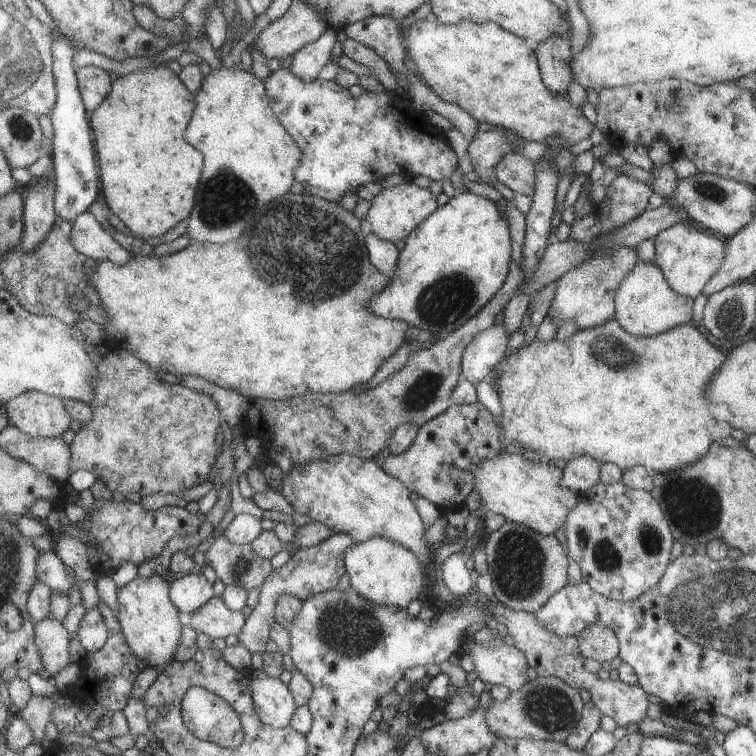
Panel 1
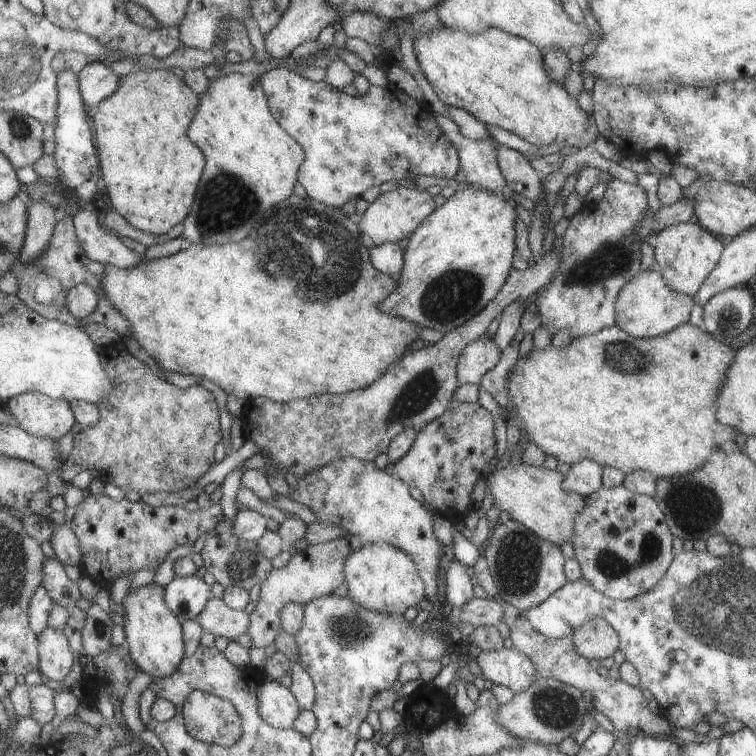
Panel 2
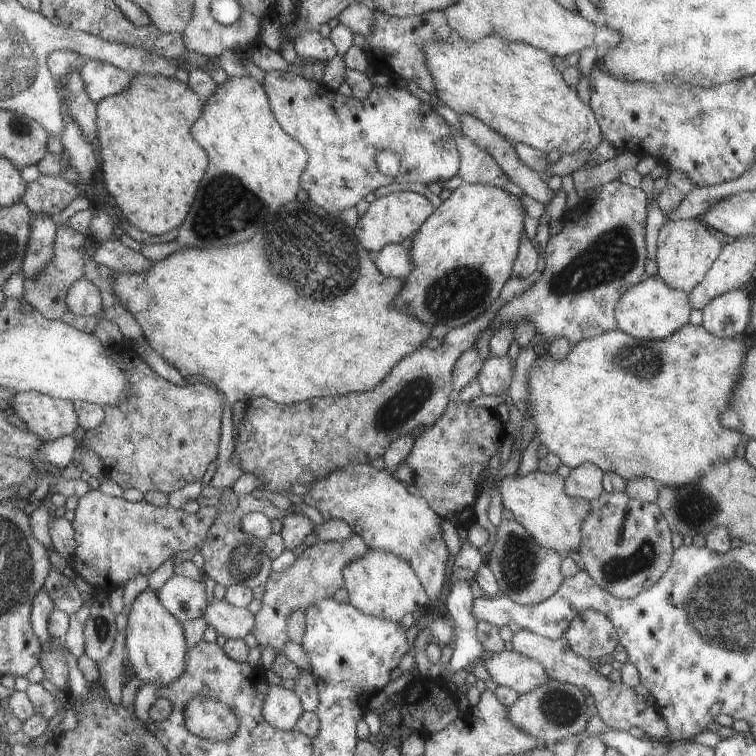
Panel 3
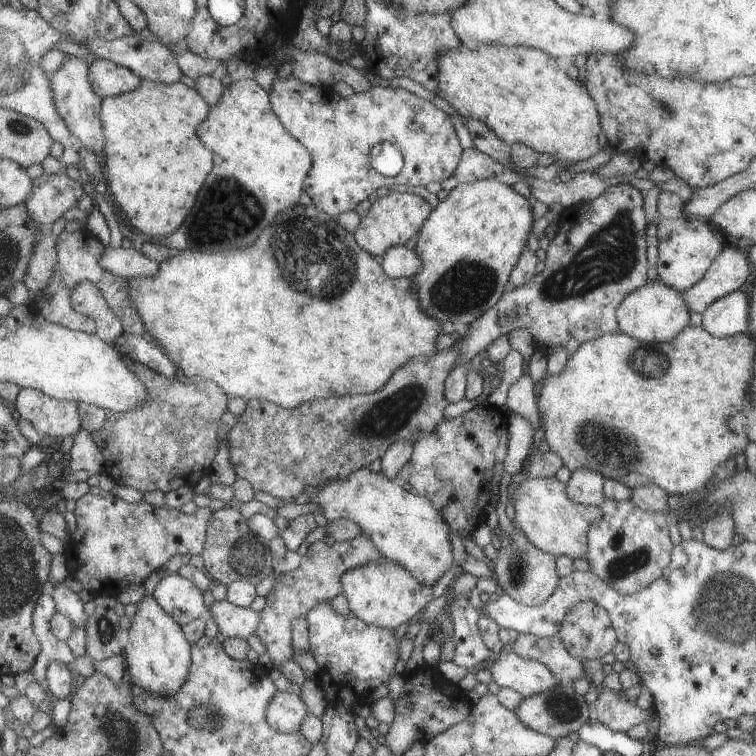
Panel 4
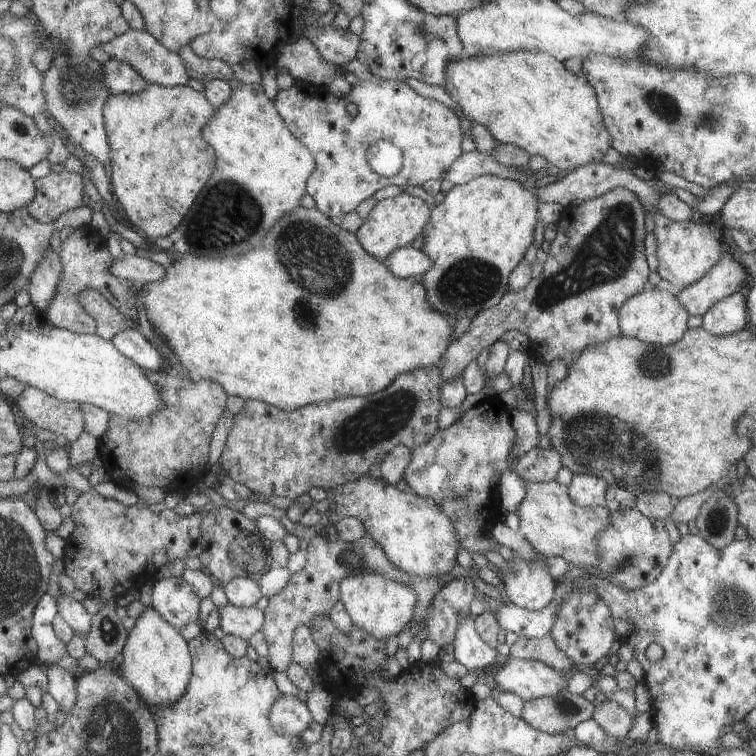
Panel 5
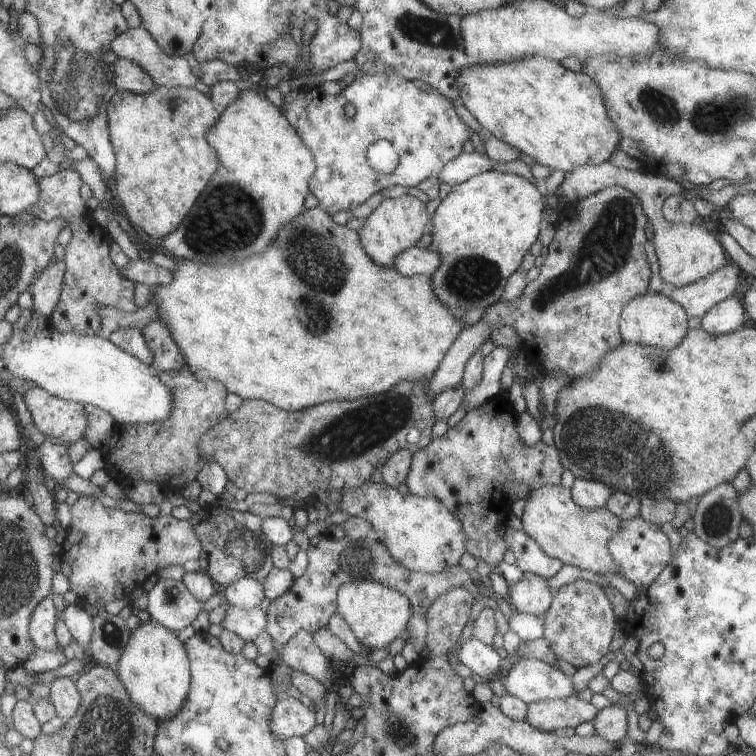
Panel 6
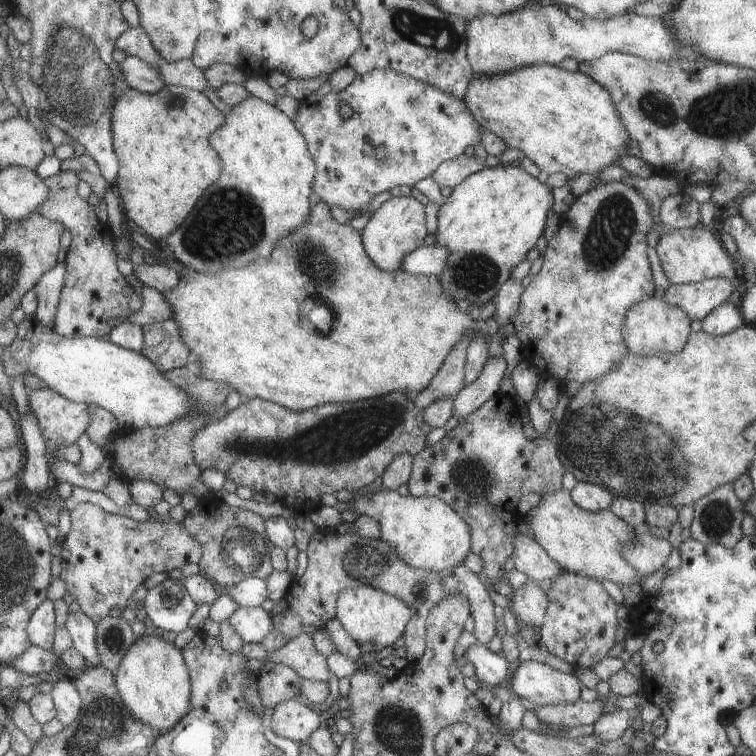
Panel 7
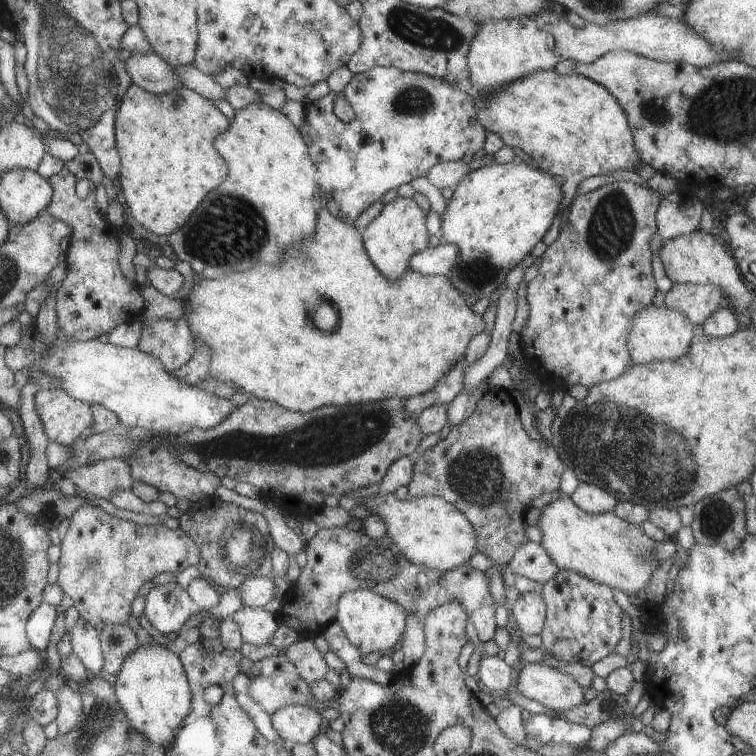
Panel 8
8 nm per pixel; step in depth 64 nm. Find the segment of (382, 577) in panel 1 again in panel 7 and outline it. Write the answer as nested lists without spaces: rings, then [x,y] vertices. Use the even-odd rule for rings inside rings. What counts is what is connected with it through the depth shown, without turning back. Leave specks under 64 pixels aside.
[[[363,584],[343,589],[337,596],[334,616],[359,646],[361,653],[375,652],[391,646],[405,632],[407,621],[412,619],[411,608],[402,599],[385,594],[373,586]]]

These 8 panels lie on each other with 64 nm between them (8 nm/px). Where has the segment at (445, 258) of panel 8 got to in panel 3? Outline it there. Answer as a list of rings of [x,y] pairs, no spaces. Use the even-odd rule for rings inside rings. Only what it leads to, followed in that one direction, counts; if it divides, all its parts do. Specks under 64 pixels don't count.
[[[399,243],[386,245],[380,252],[373,253],[373,262],[387,277],[402,279],[415,268],[408,251]]]

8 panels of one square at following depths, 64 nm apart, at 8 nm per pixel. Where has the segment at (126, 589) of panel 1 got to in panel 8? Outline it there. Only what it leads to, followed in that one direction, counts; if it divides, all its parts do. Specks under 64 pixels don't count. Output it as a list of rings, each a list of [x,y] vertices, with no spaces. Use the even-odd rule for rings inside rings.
[[[152,641],[147,646],[137,646],[127,654],[122,668],[111,681],[130,726],[145,734],[147,742],[157,748],[170,744],[191,708],[189,680],[177,651]]]

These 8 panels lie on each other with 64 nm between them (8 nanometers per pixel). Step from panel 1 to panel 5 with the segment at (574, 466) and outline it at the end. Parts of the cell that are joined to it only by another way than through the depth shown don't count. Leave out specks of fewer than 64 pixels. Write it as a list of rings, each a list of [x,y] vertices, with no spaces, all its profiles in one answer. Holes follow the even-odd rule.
[[[574,474],[567,490],[570,498],[580,507],[603,507],[608,484],[587,474]]]

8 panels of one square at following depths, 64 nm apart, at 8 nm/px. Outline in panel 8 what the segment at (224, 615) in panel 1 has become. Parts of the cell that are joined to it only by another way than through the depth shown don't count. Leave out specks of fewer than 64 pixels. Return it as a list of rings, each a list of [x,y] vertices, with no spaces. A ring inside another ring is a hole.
[[[241,606],[229,618],[239,627],[242,642],[253,646],[267,644],[278,625],[275,615],[262,607]]]

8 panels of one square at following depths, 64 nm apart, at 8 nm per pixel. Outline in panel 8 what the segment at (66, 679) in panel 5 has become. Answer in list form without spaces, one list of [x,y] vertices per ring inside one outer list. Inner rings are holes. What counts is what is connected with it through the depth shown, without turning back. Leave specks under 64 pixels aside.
[[[64,683],[53,694],[57,696],[58,712],[54,718],[54,722],[57,725],[58,734],[67,734],[79,722],[79,714],[81,714],[82,708],[79,693],[75,690],[74,685]]]

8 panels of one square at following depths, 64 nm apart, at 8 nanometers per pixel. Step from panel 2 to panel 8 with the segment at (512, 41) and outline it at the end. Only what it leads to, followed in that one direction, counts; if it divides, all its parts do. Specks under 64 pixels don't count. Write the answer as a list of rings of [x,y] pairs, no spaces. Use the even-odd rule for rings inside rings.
[[[554,69],[539,70],[539,72],[525,74],[523,78],[495,90],[493,94],[479,94],[474,99],[477,120],[486,131],[500,136],[505,146],[519,148],[531,156],[539,170],[549,171],[549,174],[561,176],[562,205],[559,212],[570,207],[574,199],[577,185],[589,176],[603,176],[617,170],[632,170],[639,168],[638,151],[634,147],[634,135],[630,129],[626,111],[619,106],[614,97],[599,83],[583,78],[583,75],[557,74]]]

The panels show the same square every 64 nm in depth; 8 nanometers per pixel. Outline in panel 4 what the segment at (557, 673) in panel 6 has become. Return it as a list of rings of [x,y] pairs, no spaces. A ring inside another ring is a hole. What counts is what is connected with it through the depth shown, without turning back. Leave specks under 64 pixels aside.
[[[512,651],[494,657],[487,668],[497,686],[511,688],[522,698],[549,690],[559,683],[542,663],[520,658]]]

